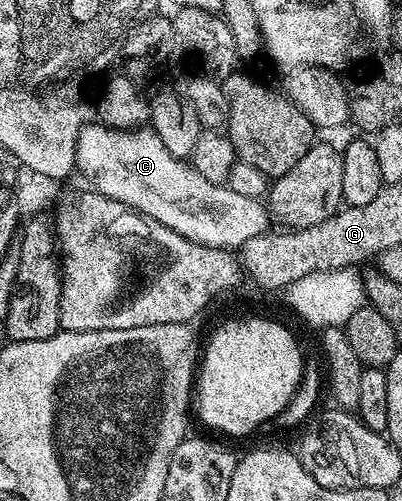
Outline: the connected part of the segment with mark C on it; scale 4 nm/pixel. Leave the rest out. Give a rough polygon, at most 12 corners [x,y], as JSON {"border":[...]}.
{"border":[[90,124],[92,189],[210,250],[270,229],[266,203],[203,180],[151,128]]}

